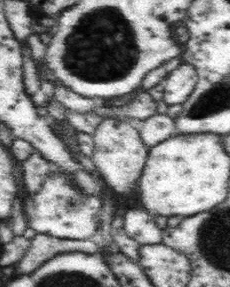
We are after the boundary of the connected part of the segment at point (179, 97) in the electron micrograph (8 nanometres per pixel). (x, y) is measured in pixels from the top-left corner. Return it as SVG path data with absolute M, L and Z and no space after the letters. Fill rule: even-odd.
M179 60L169 76L161 81L165 89L162 100L167 105L183 104L194 91L198 80L196 66L189 61Z

